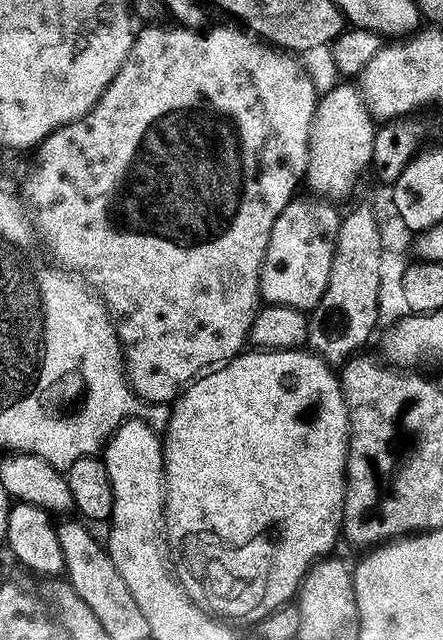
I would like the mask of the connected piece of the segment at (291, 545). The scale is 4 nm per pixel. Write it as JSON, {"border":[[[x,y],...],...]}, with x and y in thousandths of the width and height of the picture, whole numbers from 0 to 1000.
{"border":[[[569,544],[535,553],[512,569],[454,584],[449,591],[415,605],[388,638],[388,648],[379,653],[379,667],[372,669],[370,678],[366,672],[370,698],[366,834],[384,861],[393,902],[406,920],[424,930],[424,936],[447,952],[474,956],[476,964],[512,969],[524,975],[535,975],[533,972],[580,975],[621,953],[630,953],[634,947],[652,945],[670,933],[677,914],[695,900],[698,888],[725,872],[747,867],[756,861],[749,858],[758,853],[758,839],[763,842],[770,839],[777,814],[777,727],[786,711],[786,639],[777,630],[777,616],[767,611],[767,592],[743,567],[693,545]]]}

